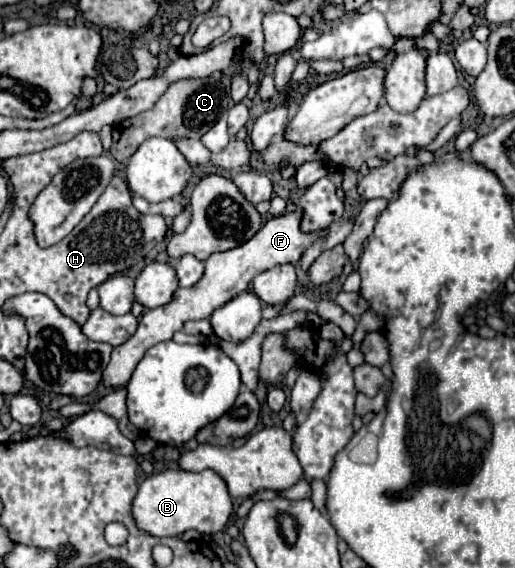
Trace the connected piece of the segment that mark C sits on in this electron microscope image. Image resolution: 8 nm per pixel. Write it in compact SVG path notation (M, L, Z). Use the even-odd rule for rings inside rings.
M218 77L206 79L180 79L164 91L164 95L154 103L150 111L144 111L132 119L126 119L114 127L114 143L110 153L116 161L128 163L128 159L136 153L136 147L150 137L166 137L166 139L200 139L200 135L208 133L212 125L226 113L228 95Z

